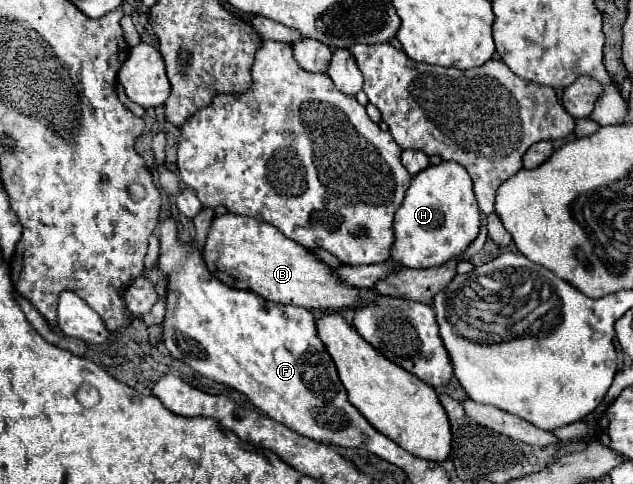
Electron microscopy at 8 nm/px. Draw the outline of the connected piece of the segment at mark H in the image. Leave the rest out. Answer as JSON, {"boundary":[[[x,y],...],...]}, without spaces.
{"boundary":[[[439,162],[435,166],[427,166],[417,176],[413,176],[405,200],[401,208],[395,212],[395,224],[393,224],[395,244],[391,256],[405,268],[441,266],[463,254],[473,244],[473,240],[479,234],[479,226],[481,226],[481,212],[473,194],[473,180],[469,172],[457,162]]]}

